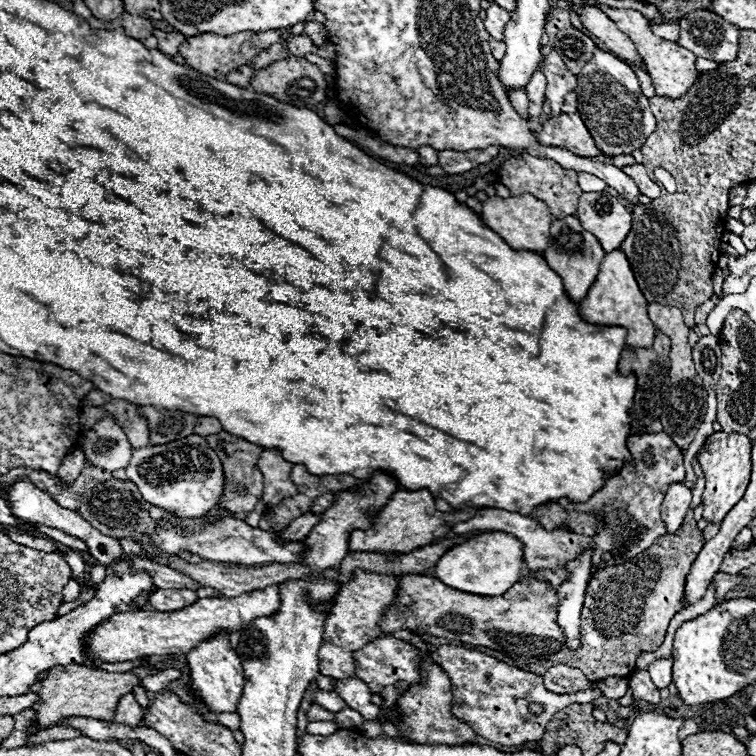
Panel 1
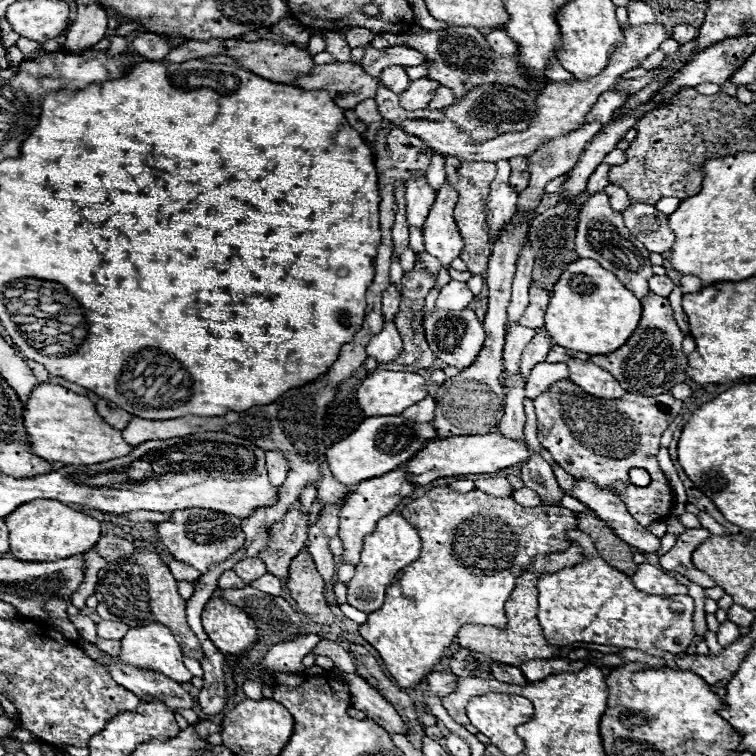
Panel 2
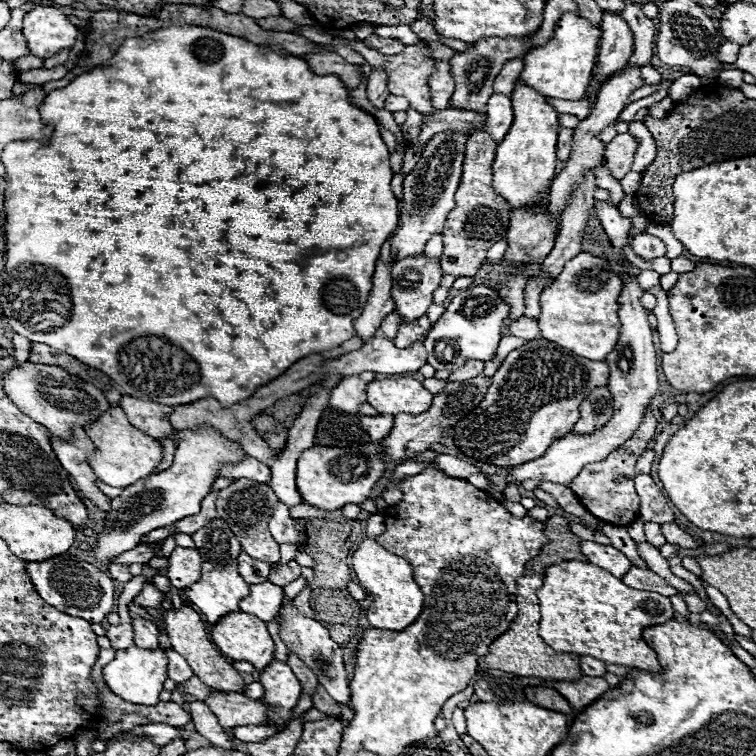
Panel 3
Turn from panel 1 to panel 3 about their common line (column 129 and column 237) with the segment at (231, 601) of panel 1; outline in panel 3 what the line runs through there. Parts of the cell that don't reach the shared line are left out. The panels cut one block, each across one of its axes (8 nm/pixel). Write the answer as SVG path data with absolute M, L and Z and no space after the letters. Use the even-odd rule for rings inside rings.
M232 612L220 620L220 624L212 626L212 640L220 648L220 652L228 654L234 660L244 660L254 664L258 672L262 672L274 660L274 640L266 628L264 620L256 620L256 616L244 616L244 612Z

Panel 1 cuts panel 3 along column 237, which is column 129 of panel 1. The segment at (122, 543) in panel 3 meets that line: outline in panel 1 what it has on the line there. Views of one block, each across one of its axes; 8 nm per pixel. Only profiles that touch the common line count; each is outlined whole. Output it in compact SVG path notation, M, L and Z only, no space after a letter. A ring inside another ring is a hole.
M106 416L98 424L94 424L88 438L92 442L82 444L82 452L88 464L108 472L126 468L126 464L130 464L132 458L130 442L124 430L114 422L114 418Z

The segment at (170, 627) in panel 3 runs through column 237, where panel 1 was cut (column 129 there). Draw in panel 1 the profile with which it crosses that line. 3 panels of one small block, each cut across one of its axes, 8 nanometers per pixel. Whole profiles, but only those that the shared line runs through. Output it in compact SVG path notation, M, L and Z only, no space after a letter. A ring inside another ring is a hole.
M68 664L66 668L52 668L48 678L34 682L30 688L30 692L38 694L38 728L30 728L30 734L50 728L66 716L86 716L110 722L114 720L118 698L122 698L126 692L132 692L138 684L140 678L132 672L106 672L102 668L90 668L86 664Z

